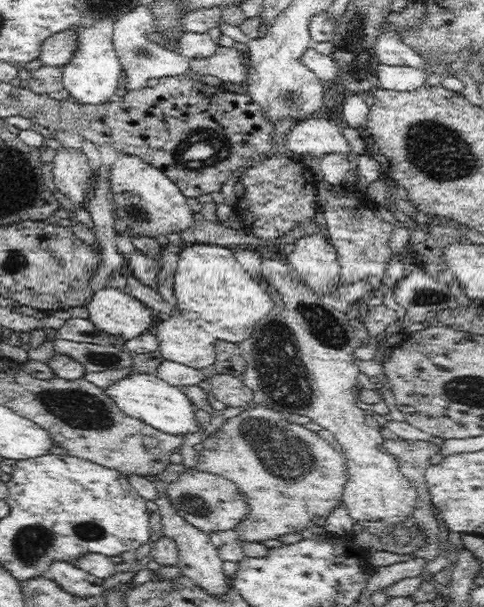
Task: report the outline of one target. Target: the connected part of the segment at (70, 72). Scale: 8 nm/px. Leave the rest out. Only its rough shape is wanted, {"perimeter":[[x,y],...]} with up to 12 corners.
{"perimeter":[[113,24],[78,27],[61,67],[63,93],[114,99],[122,65]]}

